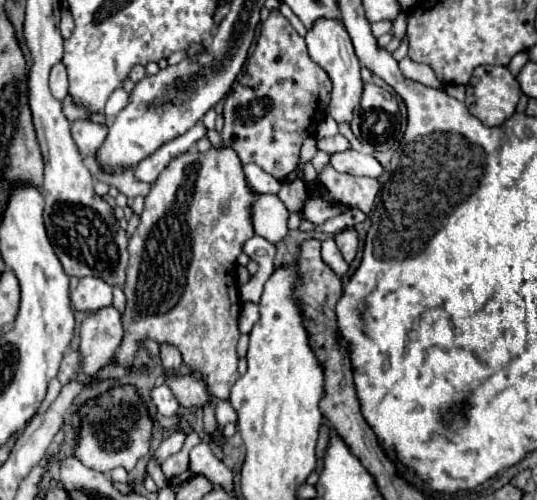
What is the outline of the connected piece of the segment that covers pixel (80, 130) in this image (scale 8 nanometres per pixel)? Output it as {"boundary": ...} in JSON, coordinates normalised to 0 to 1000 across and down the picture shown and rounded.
{"boundary":[[[160,238],[142,242],[142,250],[134,250],[134,278],[153,314],[175,314],[197,278],[197,266],[201,266],[197,250],[171,246]]]}

